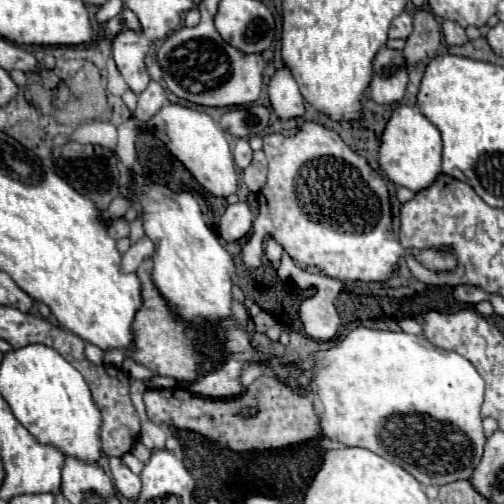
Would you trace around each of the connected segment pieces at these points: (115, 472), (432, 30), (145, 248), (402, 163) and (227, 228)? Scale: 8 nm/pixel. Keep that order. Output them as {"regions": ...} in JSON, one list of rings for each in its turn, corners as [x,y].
{"regions":[[[[110,457],[110,471],[116,483],[116,489],[128,497],[128,499],[136,499],[140,493],[140,477],[134,475],[118,457]]],[[[416,11],[414,31],[406,39],[402,55],[408,65],[426,61],[436,53],[440,41],[442,41],[442,33],[436,17],[430,11]]],[[[142,237],[138,243],[134,243],[124,255],[122,255],[122,265],[120,265],[120,271],[122,273],[136,273],[138,265],[152,257],[154,253],[154,243],[148,239],[148,237]]],[[[400,105],[390,115],[382,139],[380,139],[380,169],[382,173],[400,187],[410,191],[426,189],[434,183],[434,179],[442,173],[442,139],[440,131],[414,107]]],[[[238,201],[238,203],[226,207],[226,211],[220,219],[218,235],[228,243],[238,241],[252,231],[252,223],[254,223],[254,217],[252,217],[250,207],[246,203]]]]}

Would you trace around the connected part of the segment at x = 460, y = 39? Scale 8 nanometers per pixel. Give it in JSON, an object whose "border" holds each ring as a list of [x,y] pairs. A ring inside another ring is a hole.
{"border":[[[444,21],[442,33],[444,33],[444,39],[448,45],[464,45],[468,41],[464,29],[456,21]]]}

